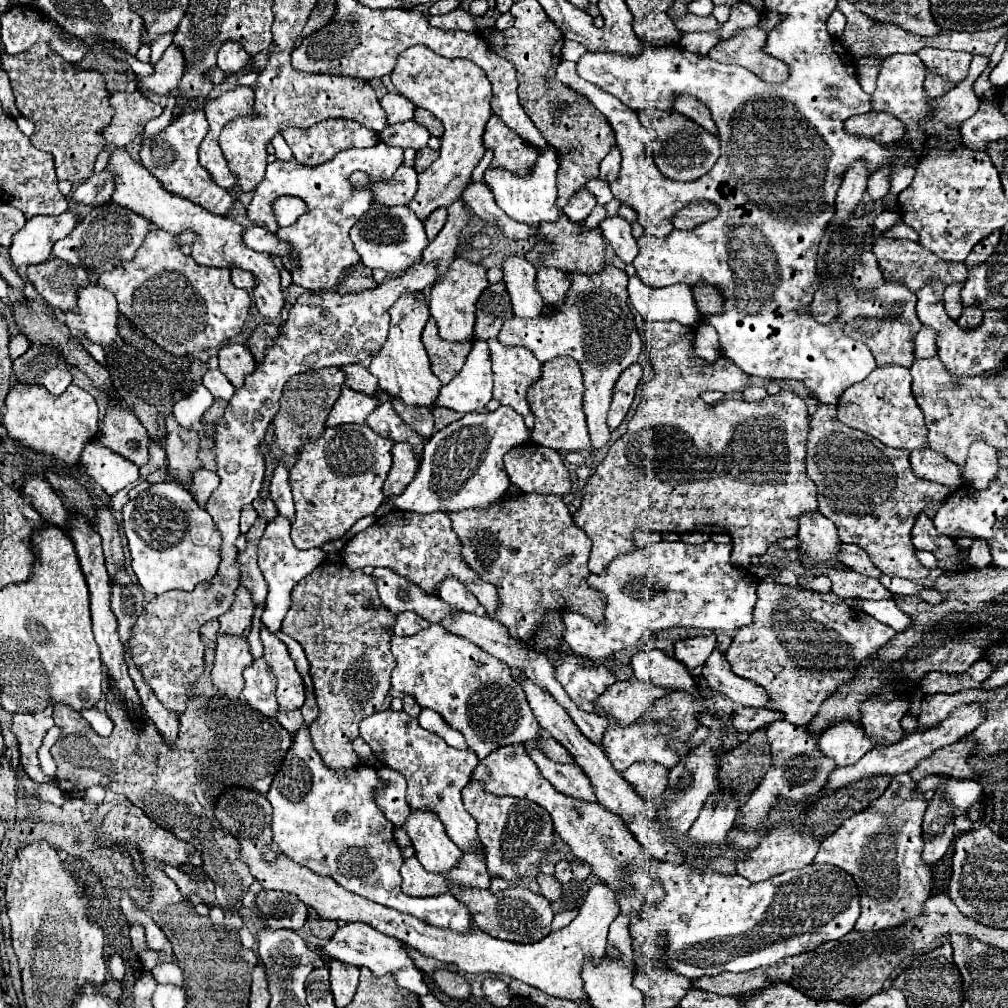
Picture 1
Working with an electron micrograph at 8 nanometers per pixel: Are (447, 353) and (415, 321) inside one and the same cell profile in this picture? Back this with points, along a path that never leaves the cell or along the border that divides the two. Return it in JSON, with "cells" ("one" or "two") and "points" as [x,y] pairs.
{"cells":"two","points":[[431,318],[423,330],[422,341],[430,360],[431,370],[433,374],[437,375],[442,385]]}

